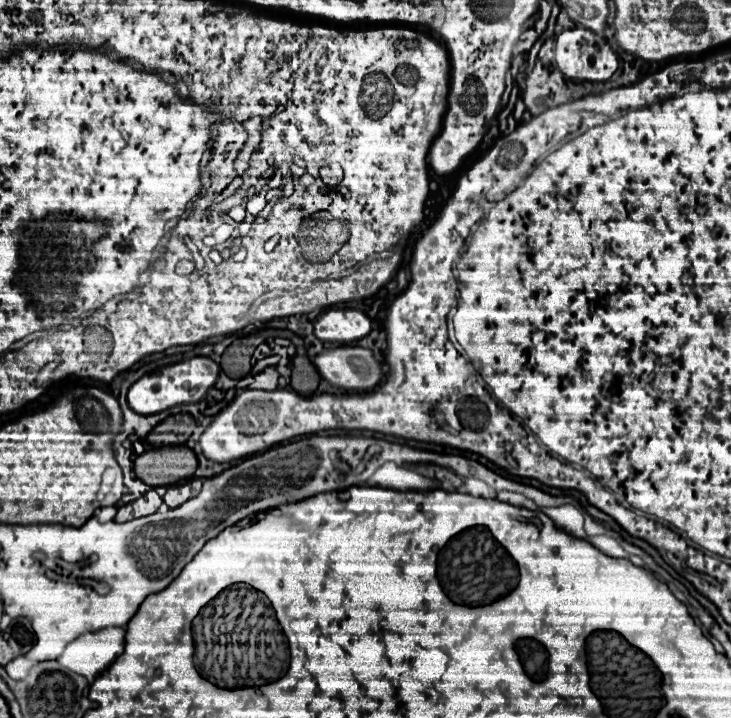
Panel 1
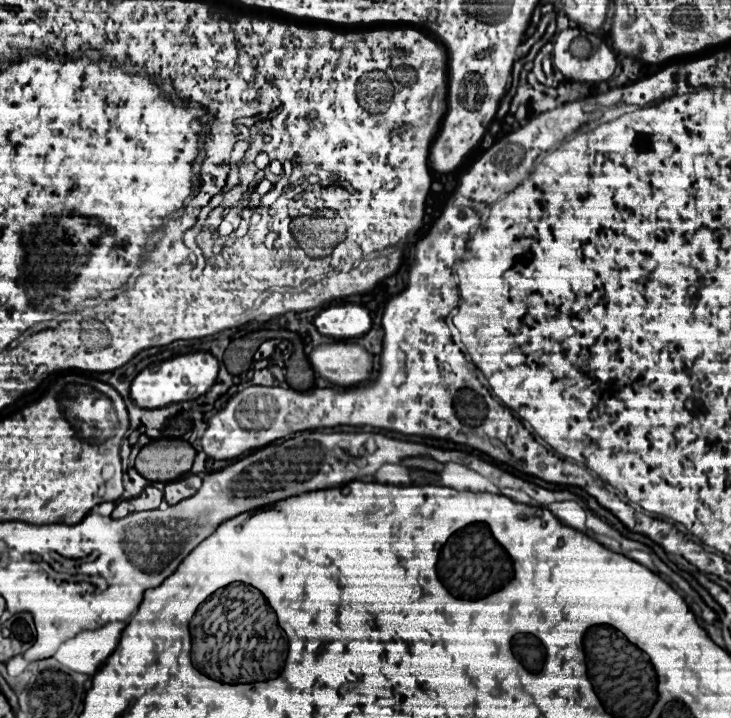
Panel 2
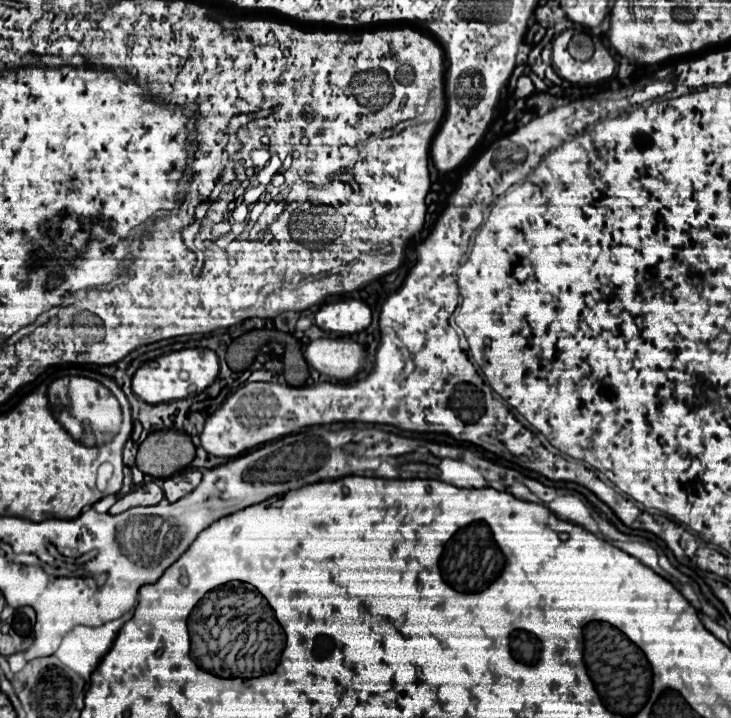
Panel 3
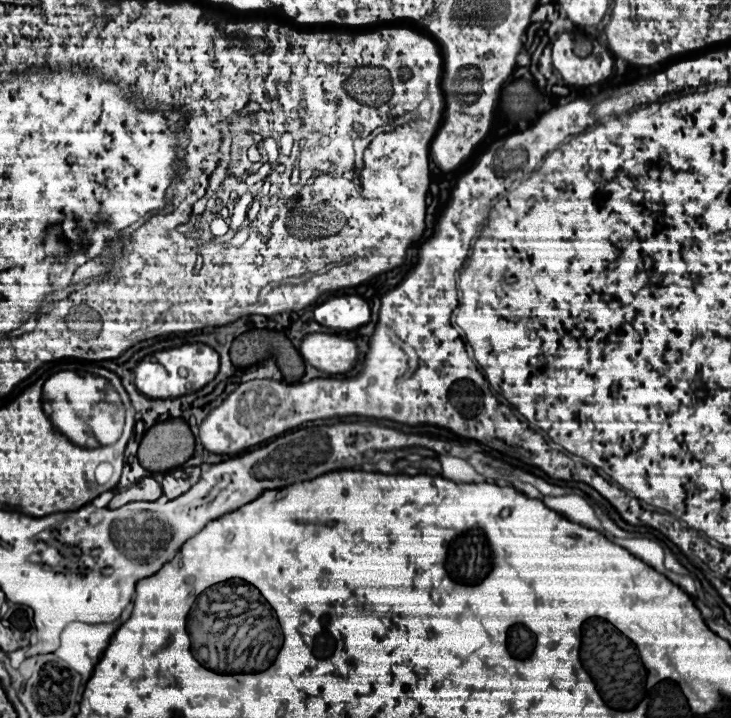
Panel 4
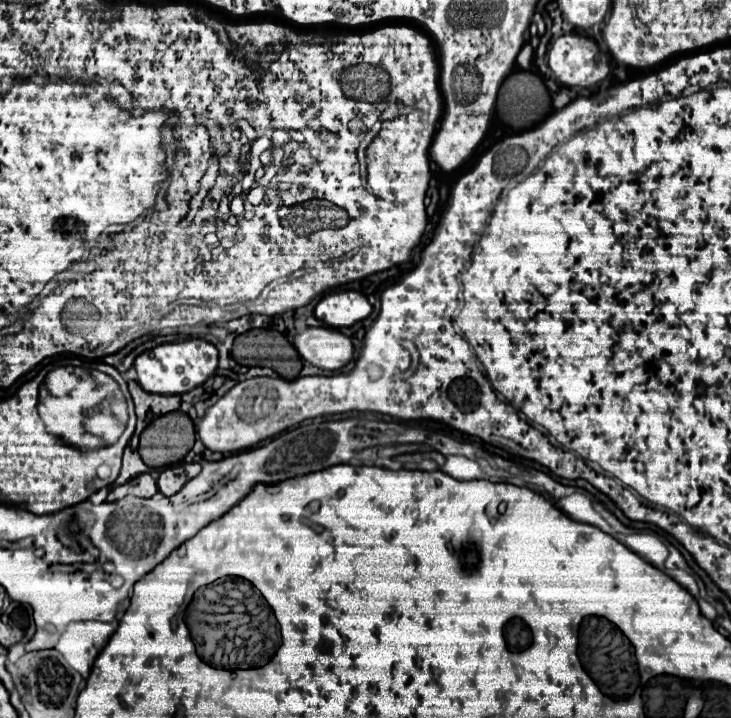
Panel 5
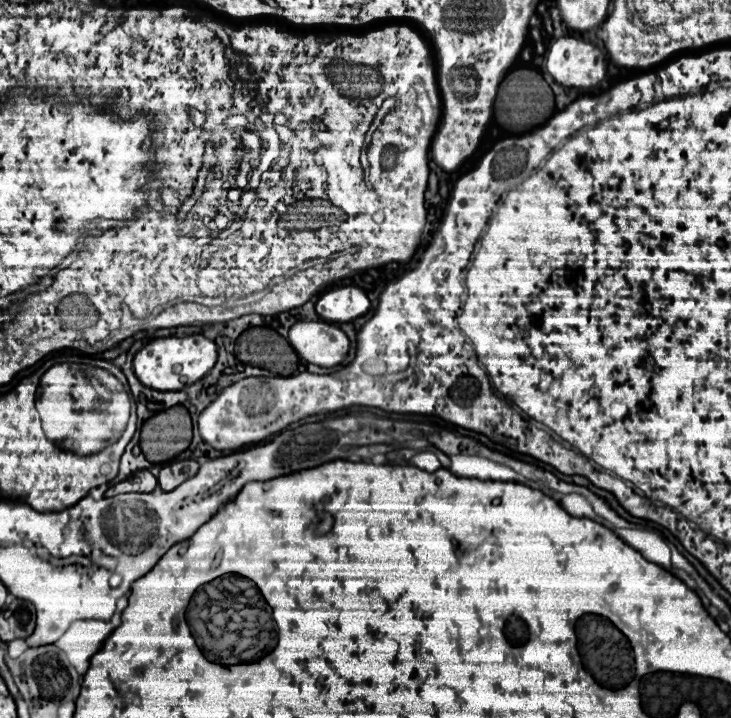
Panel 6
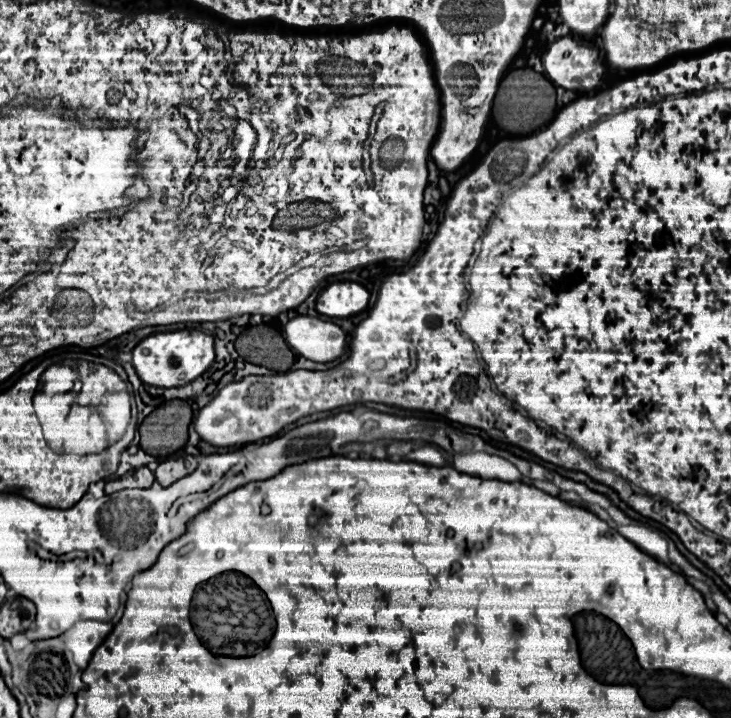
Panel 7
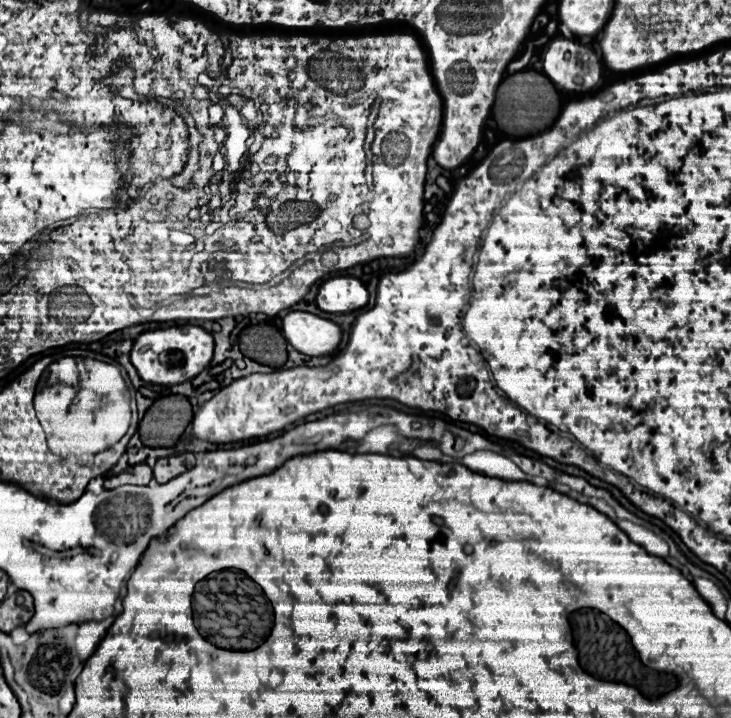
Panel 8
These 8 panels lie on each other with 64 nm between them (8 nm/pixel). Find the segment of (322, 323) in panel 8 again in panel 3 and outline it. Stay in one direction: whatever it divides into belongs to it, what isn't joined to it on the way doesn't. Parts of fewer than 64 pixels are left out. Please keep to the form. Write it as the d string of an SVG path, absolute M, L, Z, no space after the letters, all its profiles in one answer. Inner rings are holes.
M318 338L304 348L306 362L320 374L348 380L364 368L364 348L358 342Z

